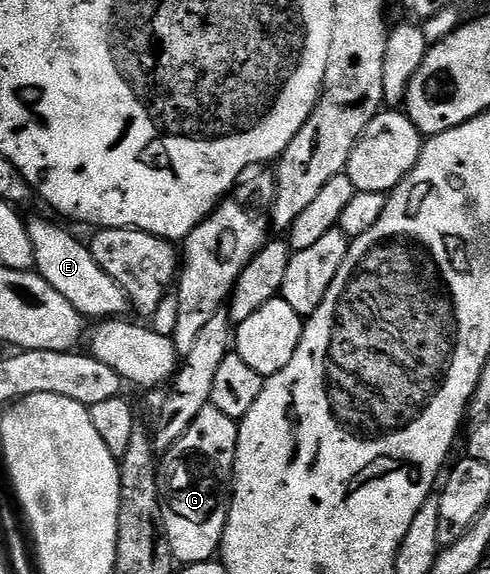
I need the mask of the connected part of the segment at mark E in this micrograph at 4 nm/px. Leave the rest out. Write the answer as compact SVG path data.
M29 218L27 222L29 236L31 238L31 248L33 249L33 264L36 273L40 274L59 296L64 296L82 316L89 320L109 320L114 316L121 316L127 310L127 299L125 294L95 264L91 256L88 245L77 238L72 238L61 226L56 226L53 222L48 222L45 218Z

